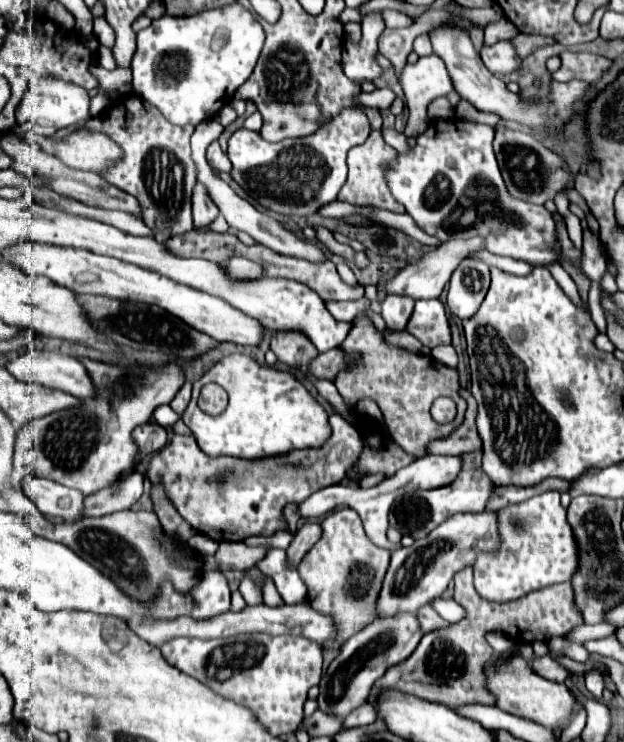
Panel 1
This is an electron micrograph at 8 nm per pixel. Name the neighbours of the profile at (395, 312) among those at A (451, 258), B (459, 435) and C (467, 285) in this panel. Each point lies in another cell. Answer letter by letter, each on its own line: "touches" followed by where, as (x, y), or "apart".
A: touches (401, 295)
B: apart
C: apart

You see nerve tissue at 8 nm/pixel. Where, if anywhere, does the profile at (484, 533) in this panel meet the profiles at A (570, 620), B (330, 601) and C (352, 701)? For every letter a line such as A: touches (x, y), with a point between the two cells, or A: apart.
A: touches (459, 571)
B: touches (382, 585)
C: touches (397, 613)

